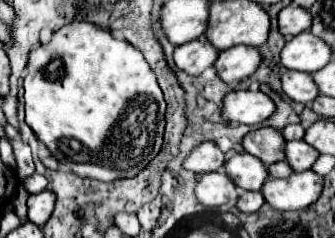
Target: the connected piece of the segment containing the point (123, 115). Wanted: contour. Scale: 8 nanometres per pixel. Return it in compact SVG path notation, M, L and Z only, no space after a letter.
M71 22L71 24L63 26L61 30L57 30L49 44L31 50L27 70L29 70L29 74L25 76L25 84L23 84L25 86L25 122L35 132L35 136L53 152L53 156L61 164L71 168L77 176L95 178L95 180L101 180L101 182L113 182L113 180L119 180L119 178L133 178L133 176L139 174L139 170L143 170L159 154L161 144L163 144L163 128L165 128L163 92L161 92L161 88L159 88L157 80L155 80L153 70L145 62L143 54L137 48L133 48L131 44L127 44L125 40L113 38L111 32L101 30L91 22Z

